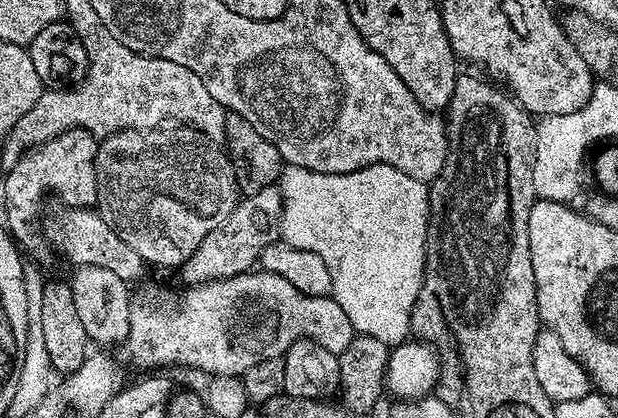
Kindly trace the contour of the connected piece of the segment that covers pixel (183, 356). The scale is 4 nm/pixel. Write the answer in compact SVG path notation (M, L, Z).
M261 268L231 278L201 282L198 286L189 285L183 290L183 294L174 300L168 291L162 290L158 298L142 298L139 302L137 299L131 305L128 336L120 344L121 361L127 367L130 365L134 370L142 370L138 372L158 372L161 366L191 366L194 370L203 370L206 376L241 376L262 361L262 349L277 334L282 334L283 347L301 338L310 338L336 355L342 354L356 336L352 320L348 320L344 308L340 308L332 296L305 294L288 284L282 274L273 274Z

